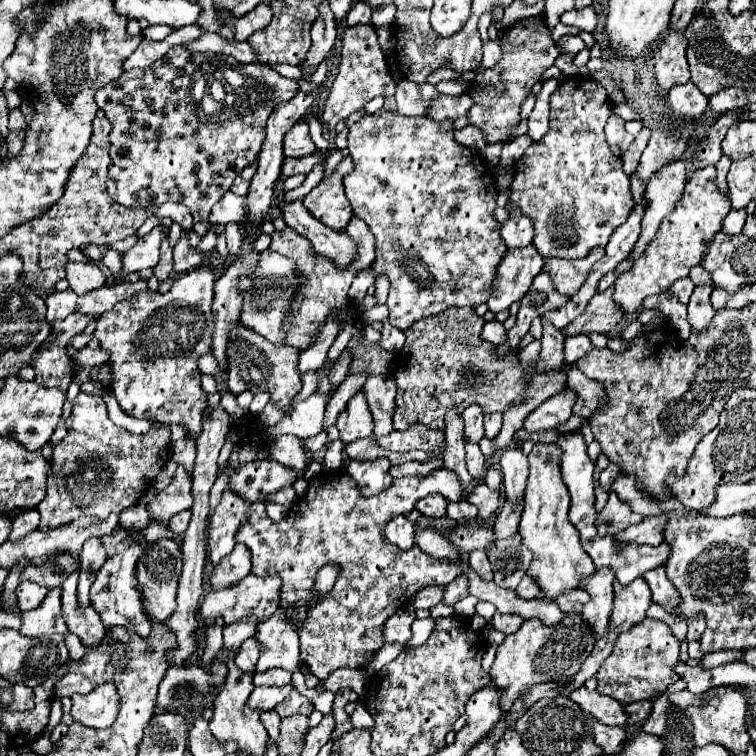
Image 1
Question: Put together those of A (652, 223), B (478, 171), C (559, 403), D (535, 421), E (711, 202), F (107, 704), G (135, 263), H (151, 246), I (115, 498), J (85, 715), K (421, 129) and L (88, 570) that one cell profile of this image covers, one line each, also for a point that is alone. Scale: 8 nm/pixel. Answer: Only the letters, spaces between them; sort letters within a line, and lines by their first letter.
A
B K
C D
E
F J
G H
I
L

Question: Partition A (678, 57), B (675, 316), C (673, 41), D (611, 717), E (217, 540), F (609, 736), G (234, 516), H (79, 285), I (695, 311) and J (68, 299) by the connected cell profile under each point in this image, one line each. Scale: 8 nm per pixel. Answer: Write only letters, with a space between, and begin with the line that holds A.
A C
B
D
E G
F
H
I
J

